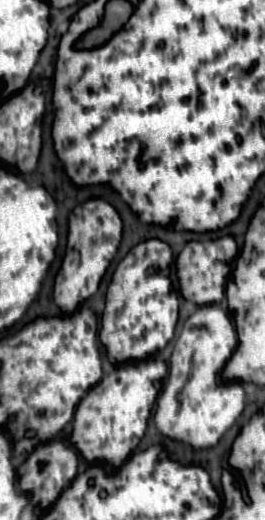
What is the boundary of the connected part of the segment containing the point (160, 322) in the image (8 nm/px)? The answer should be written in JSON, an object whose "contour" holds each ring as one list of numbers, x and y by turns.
{"contour":[[146,240,134,246,118,264,106,292,106,308,100,318,98,334,110,364,146,360,158,354,172,340,178,320,178,292,172,288,168,278,170,266,172,248,160,240]]}

